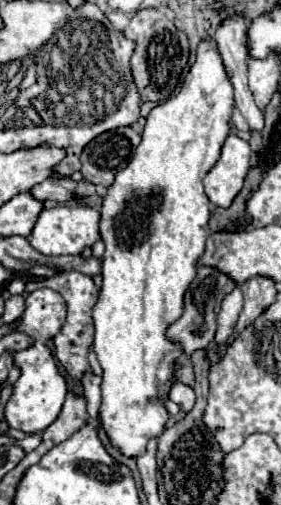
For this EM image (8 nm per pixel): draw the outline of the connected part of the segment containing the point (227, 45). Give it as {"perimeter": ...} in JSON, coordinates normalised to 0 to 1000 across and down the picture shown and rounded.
{"perimeter":[[[861,34],[840,38],[804,38],[769,69],[762,81],[776,89],[776,101],[790,109],[790,121],[804,129],[811,156],[833,172],[833,204],[883,240],[890,255],[925,259],[940,251],[940,232],[932,220],[904,208],[904,196],[883,176],[883,141],[875,141],[875,109],[883,109],[883,50]]]}

